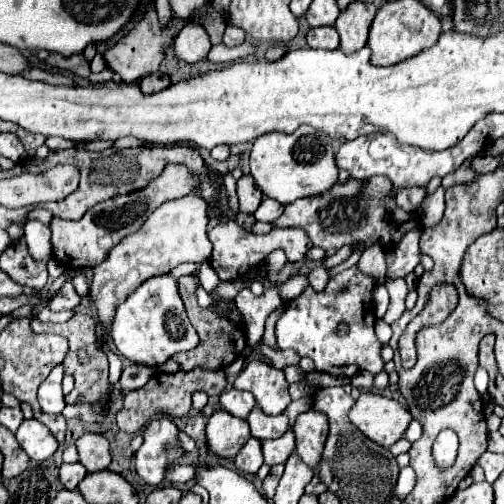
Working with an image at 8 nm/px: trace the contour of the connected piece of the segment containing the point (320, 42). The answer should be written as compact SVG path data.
M333 25L315 27L315 29L309 29L307 43L313 49L337 49L339 47L339 35L337 35Z

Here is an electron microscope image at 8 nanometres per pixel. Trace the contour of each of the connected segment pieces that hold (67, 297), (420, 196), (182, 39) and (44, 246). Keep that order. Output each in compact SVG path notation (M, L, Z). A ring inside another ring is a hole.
M71 281L63 285L63 289L49 301L49 309L53 311L63 311L63 309L75 309L81 303L81 297L77 295L75 287Z
M405 187L397 191L397 205L405 211L417 211L419 203L425 199L427 189L425 187Z
M187 23L187 25L179 31L179 35L177 35L177 39L175 39L175 51L181 53L181 55L183 55L181 59L185 59L187 63L195 63L195 61L203 59L203 57L209 53L209 49L211 49L209 35L207 35L207 31L205 31L201 25L197 25L197 23Z
M27 221L25 223L25 239L29 245L29 251L35 259L49 261L53 257L49 247L49 227L41 221Z

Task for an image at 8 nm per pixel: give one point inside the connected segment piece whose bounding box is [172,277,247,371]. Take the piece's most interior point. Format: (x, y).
(222, 342)

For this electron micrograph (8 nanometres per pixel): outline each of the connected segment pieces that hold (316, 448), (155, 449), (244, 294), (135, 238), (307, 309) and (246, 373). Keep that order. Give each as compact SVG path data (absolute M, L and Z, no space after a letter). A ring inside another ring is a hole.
M309 409L301 413L295 421L295 437L297 437L297 453L311 467L317 469L323 453L323 445L327 439L327 417Z
M153 419L143 431L143 445L135 455L137 473L143 477L147 485L159 485L165 477L167 463L181 455L181 449L165 449L167 443L175 441L179 429L171 419Z
M241 289L233 303L247 321L247 343L255 347L261 341L265 319L269 317L271 311L275 311L281 305L281 293L277 289L275 291L269 289L263 295L255 297L251 289Z
M187 195L177 201L167 201L159 209L155 209L149 219L131 235L123 237L119 245L115 245L103 263L93 267L93 281L89 295L97 307L99 323L103 327L103 333L99 335L99 341L107 343L115 307L125 301L127 295L131 295L143 281L157 277L157 275L169 275L171 269L175 269L181 263L203 263L211 255L211 243L207 239L207 223L209 223L209 211L207 203L197 195Z
M351 267L329 279L323 293L317 293L309 287L301 297L287 303L285 313L277 321L275 337L279 349L295 349L299 355L307 355L315 361L317 371L331 375L353 377L357 371L369 371L373 375L381 373L385 361L381 359L383 345L373 331L373 287L375 281L363 275L357 267ZM341 323L349 325L347 335L337 335Z
M263 361L247 363L247 367L237 375L233 387L253 393L259 409L265 415L279 415L291 403L289 383L283 371Z

